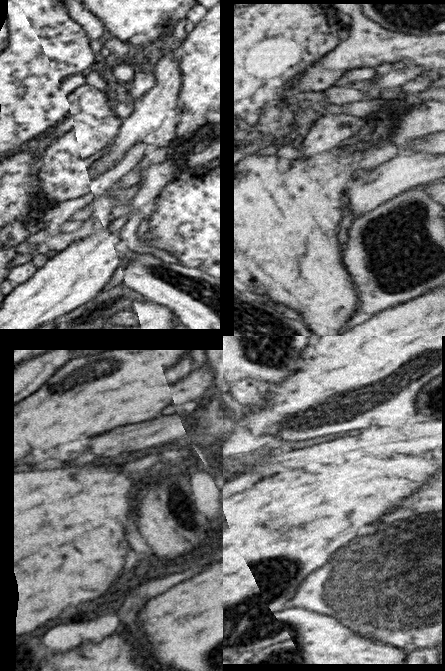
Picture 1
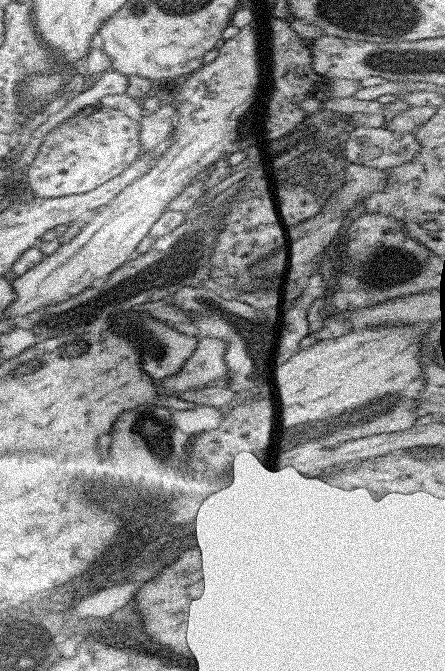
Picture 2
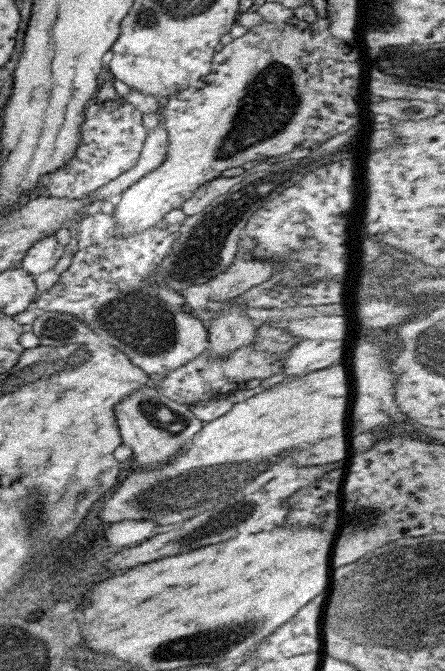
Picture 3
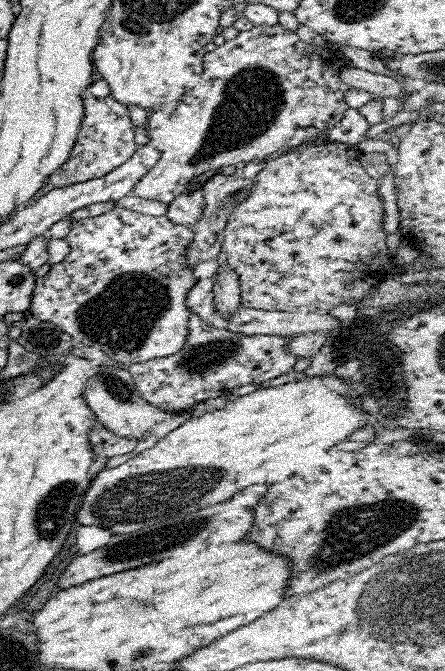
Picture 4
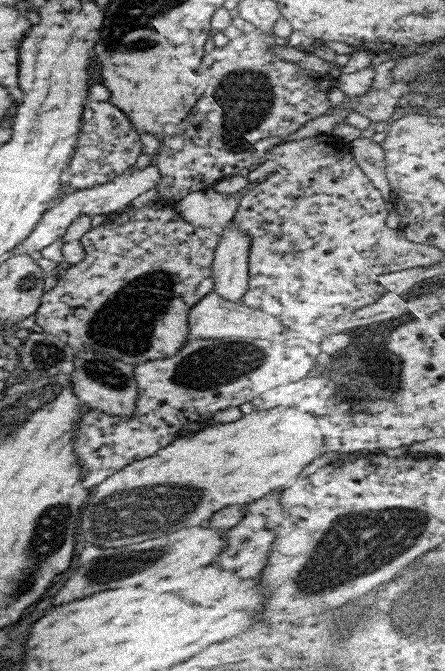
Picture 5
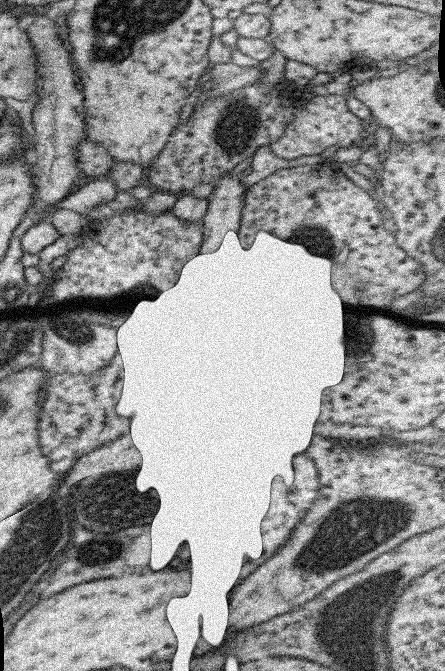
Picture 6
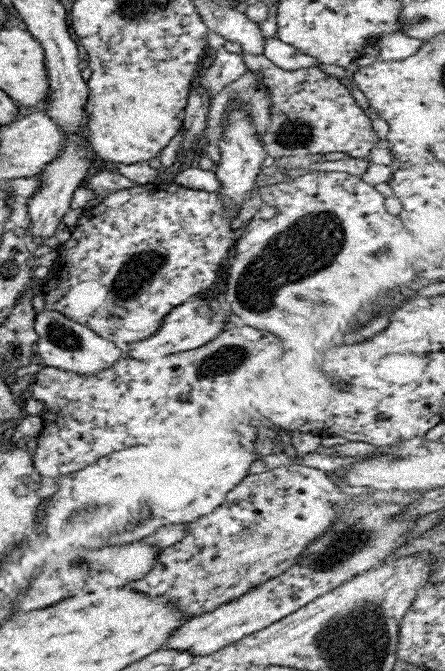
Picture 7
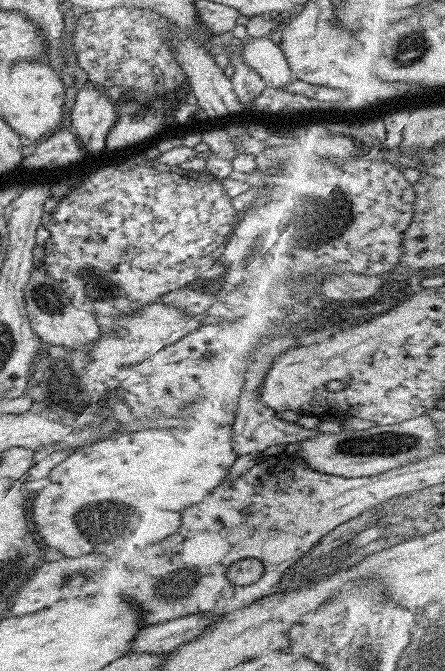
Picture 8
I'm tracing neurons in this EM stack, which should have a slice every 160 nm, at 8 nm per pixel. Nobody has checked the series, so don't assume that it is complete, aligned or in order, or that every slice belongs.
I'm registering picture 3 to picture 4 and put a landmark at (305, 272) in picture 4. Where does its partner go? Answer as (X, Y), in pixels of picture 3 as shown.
(330, 273)

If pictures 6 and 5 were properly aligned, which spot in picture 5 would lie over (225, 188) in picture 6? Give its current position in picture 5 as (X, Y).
(243, 177)

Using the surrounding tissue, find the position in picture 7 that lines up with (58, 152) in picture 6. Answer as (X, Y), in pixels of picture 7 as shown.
(63, 144)

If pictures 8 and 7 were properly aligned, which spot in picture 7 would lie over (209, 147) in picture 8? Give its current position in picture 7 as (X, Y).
(218, 162)

